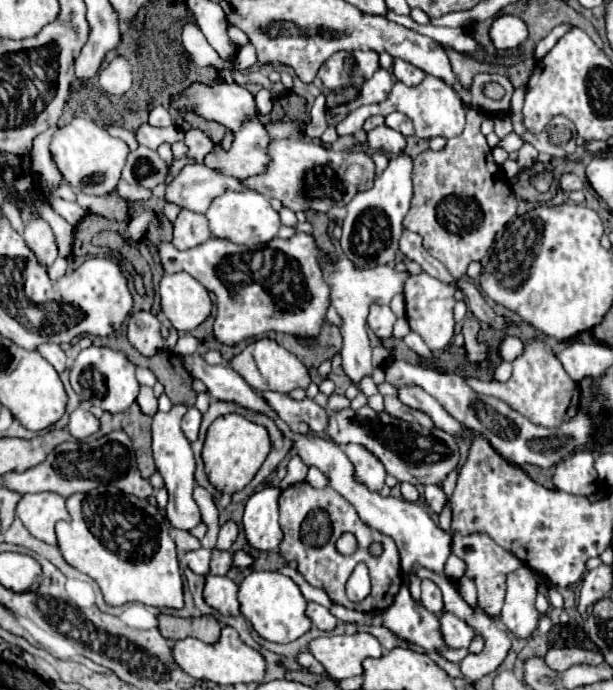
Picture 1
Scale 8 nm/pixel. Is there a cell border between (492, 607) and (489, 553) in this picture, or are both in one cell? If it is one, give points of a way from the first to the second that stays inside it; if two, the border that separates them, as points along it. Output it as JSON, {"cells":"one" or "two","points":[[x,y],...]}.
{"cells":"one","points":[[490,581]]}

